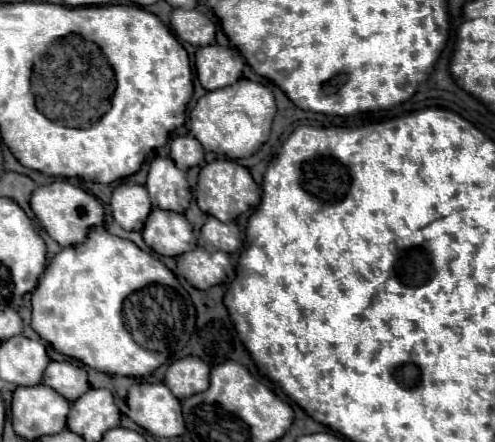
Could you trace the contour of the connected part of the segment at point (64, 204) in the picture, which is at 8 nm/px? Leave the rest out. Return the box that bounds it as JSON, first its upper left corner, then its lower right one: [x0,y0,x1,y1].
[30,182,104,246]

